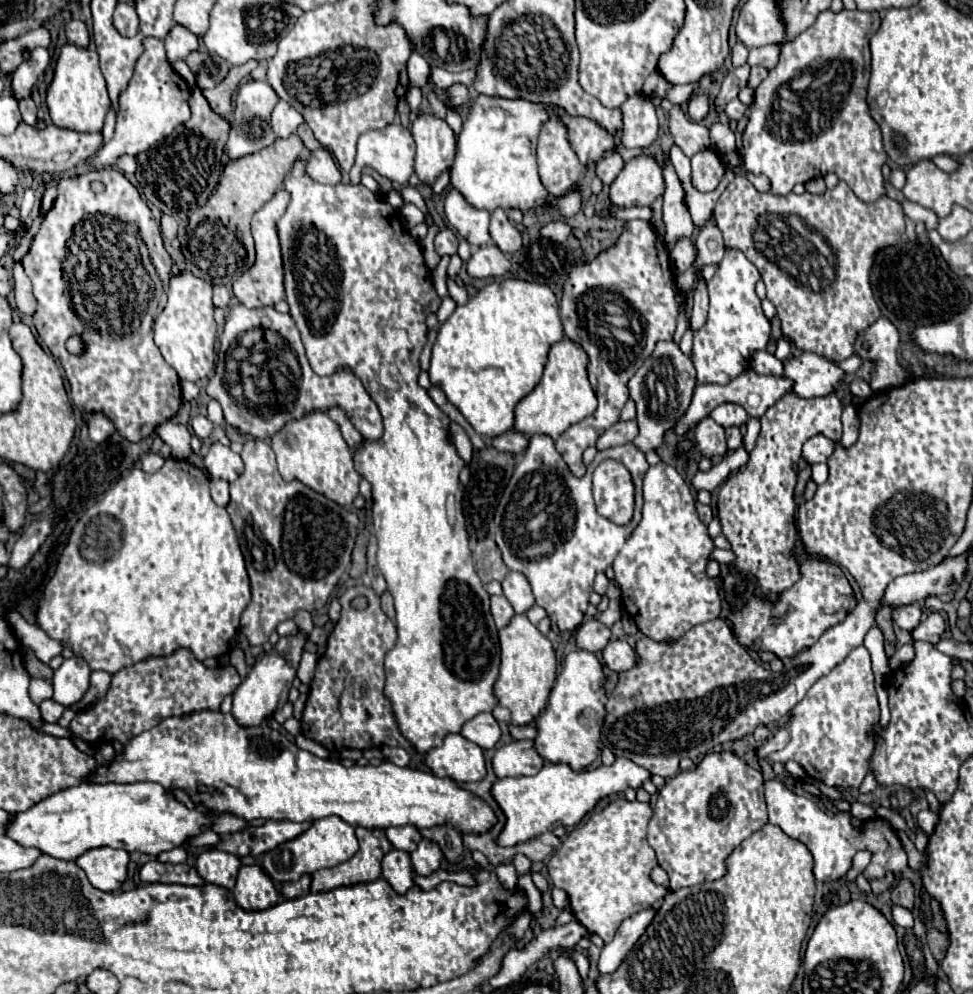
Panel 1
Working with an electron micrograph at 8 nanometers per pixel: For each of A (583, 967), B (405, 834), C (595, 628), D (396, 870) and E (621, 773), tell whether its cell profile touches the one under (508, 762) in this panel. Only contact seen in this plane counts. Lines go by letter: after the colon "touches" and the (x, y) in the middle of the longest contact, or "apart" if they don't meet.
A: apart
B: apart
C: apart
D: apart
E: touches (523, 775)

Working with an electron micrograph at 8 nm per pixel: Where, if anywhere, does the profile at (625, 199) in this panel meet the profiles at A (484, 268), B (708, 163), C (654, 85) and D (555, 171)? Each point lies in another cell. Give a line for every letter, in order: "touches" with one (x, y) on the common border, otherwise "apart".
A: apart
B: apart
C: apart
D: apart

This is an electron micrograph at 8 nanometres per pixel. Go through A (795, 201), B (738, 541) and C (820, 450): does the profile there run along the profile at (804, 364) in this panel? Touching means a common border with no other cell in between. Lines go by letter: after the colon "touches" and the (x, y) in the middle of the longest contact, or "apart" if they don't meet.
A: touches (817, 354)
B: touches (811, 397)
C: apart

